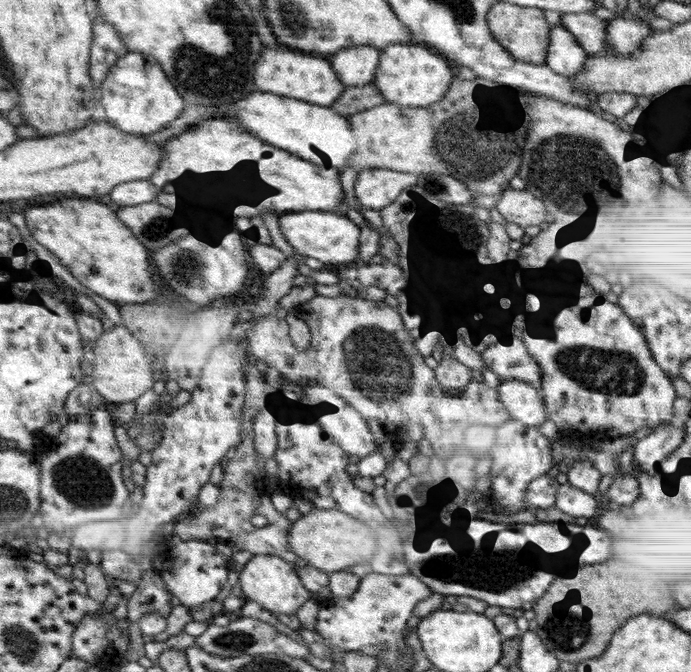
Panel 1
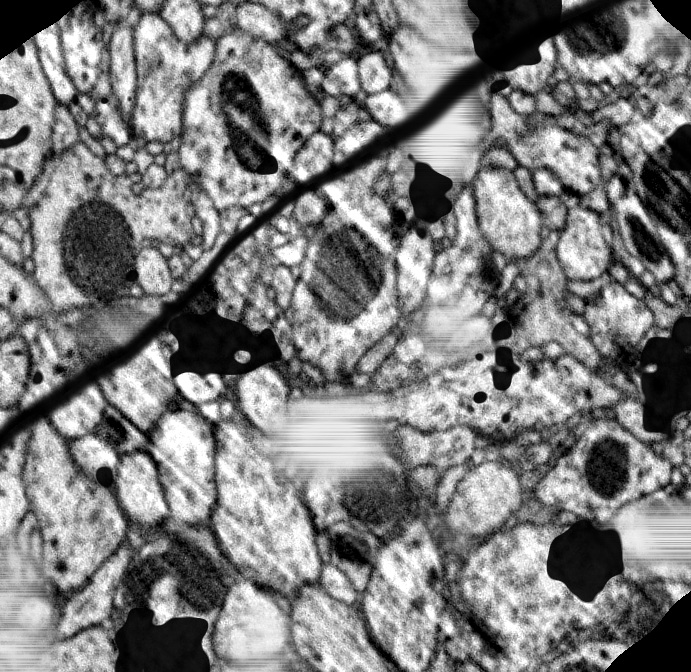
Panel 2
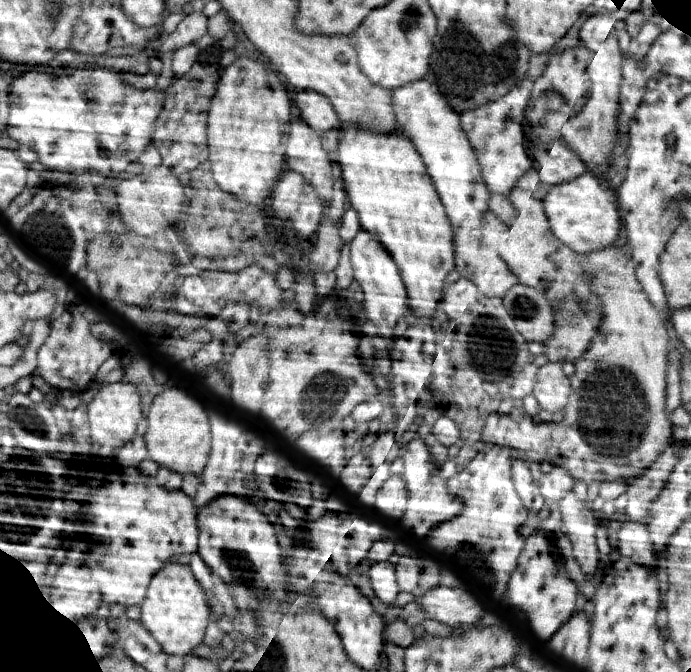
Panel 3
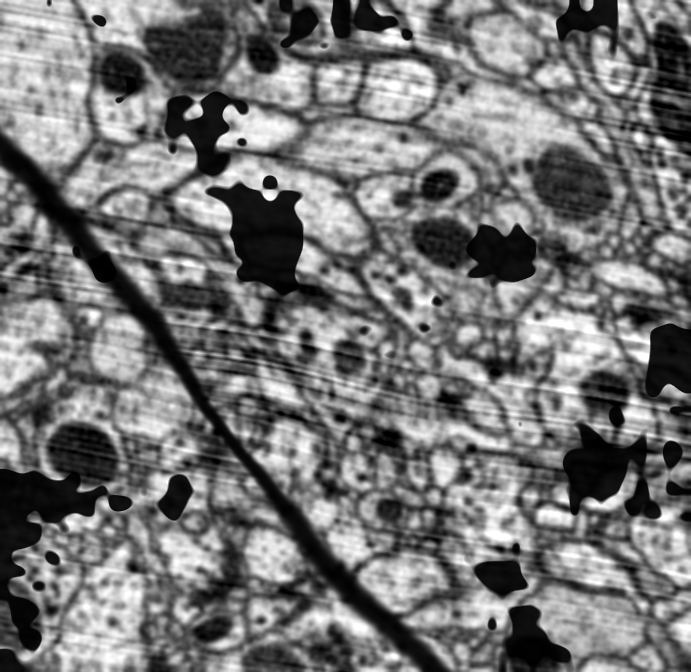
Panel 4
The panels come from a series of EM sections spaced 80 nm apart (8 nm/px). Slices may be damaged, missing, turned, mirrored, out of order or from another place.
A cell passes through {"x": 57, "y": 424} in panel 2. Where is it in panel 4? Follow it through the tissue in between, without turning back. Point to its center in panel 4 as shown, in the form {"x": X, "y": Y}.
{"x": 398, "y": 90}

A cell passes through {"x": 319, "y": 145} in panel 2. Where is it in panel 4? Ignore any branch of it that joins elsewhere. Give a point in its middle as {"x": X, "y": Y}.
{"x": 482, "y": 408}

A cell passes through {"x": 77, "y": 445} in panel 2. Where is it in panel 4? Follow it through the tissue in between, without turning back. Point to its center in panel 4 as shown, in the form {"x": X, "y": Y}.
{"x": 339, "y": 82}

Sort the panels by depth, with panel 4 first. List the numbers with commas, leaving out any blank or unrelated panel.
4, 3, 1, 2

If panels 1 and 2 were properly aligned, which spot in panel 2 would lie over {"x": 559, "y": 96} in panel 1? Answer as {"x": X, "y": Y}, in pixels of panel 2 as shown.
{"x": 41, "y": 308}

